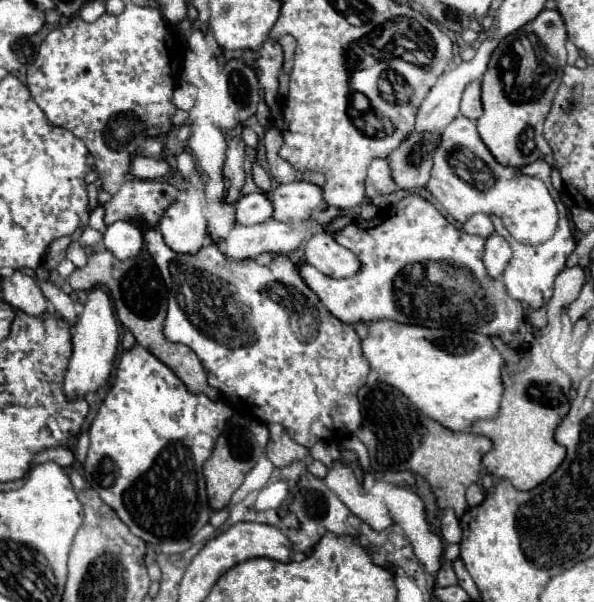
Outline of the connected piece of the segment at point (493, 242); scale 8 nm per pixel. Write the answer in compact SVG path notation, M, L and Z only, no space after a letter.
M496 230L490 232L486 236L486 248L484 248L484 264L486 264L488 272L492 276L500 276L500 272L504 270L510 256L512 256L512 248L506 242L506 238L502 234L498 234Z

